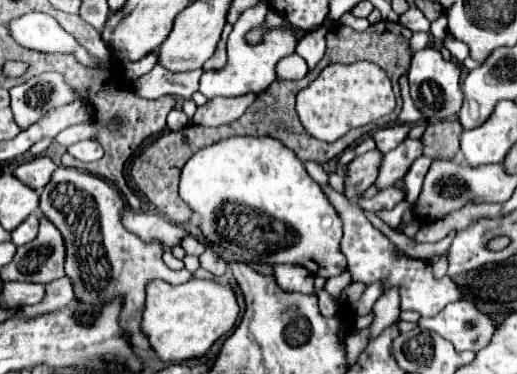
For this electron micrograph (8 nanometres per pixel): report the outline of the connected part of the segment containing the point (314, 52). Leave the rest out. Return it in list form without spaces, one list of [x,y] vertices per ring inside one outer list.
[[[321,25],[321,29],[317,29],[315,33],[311,31],[309,35],[305,33],[301,39],[299,39],[299,45],[297,45],[297,53],[299,55],[305,55],[305,59],[307,59],[307,65],[313,69],[317,63],[319,63],[319,59],[323,57],[323,53],[325,53],[325,35],[327,35],[327,27],[325,25]]]

